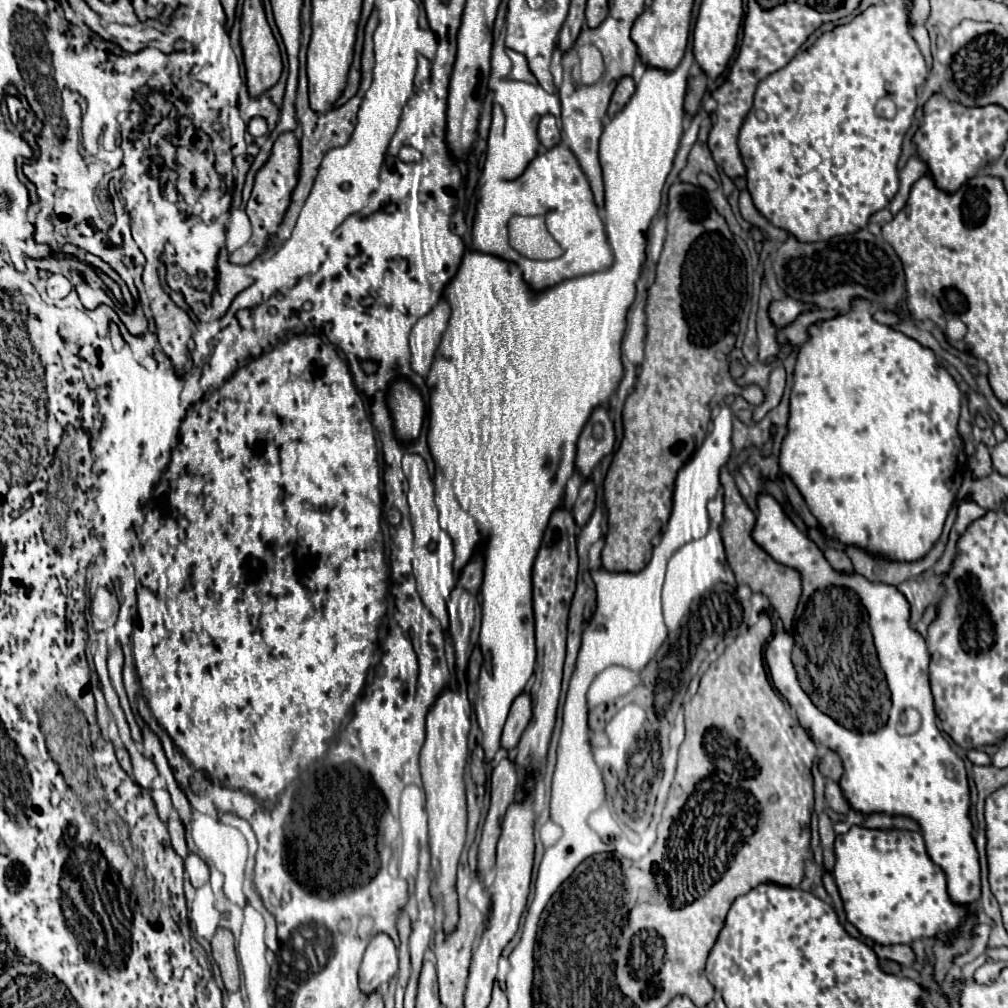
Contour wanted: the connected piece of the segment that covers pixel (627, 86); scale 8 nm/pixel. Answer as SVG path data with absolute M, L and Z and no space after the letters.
M631 76L621 78L619 84L617 84L617 88L615 88L615 92L613 92L613 96L611 96L609 116L617 114L617 112L629 102L629 98L633 96L633 92L635 92L635 82L633 82L633 78L631 78Z

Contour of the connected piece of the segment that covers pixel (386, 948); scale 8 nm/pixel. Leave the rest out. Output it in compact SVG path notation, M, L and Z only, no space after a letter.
M377 934L363 956L361 964L361 982L359 988L363 994L371 994L379 986L387 986L387 982L397 974L397 948L389 936Z

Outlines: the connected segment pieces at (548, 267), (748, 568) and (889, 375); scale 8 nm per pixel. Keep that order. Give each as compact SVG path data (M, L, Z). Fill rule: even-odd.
M557 144L545 154L535 156L525 172L515 180L489 180L481 188L477 216L473 224L473 248L517 264L523 270L523 280L535 292L547 290L567 278L583 276L585 272L607 270L613 264L613 254L607 244L605 228L599 210L593 202L589 182L579 168L573 152ZM515 214L545 214L549 232L563 248L563 256L553 260L529 260L509 246L509 218Z
M723 466L721 468L721 486L725 490L725 522L721 526L721 536L723 536L723 544L725 544L725 554L727 554L727 562L737 578L739 584L747 584L751 590L763 592L771 606L779 612L783 624L787 630L791 630L793 624L793 616L795 616L795 608L801 596L801 576L797 570L787 568L779 562L775 562L751 536L753 528L755 528L755 514L753 510L747 506L747 502L741 498L737 484L733 480L733 476L729 474L729 470Z
M855 300L853 310L845 316L813 324L809 328L809 342L801 346L795 366L795 384L791 392L791 416L789 416L789 432L782 441L781 454L778 456L781 470L789 474L789 478L799 488L805 498L811 514L819 520L821 532L829 540L837 540L845 546L861 546L861 550L873 550L873 554L889 554L889 558L897 558L897 562L917 562L927 556L927 552L937 544L945 518L955 502L957 490L957 456L963 456L965 444L957 432L959 410L961 410L961 390L949 372L937 364L935 354L929 348L923 348L915 340L907 338L901 332L895 332L889 326L877 324L871 318L869 302Z

